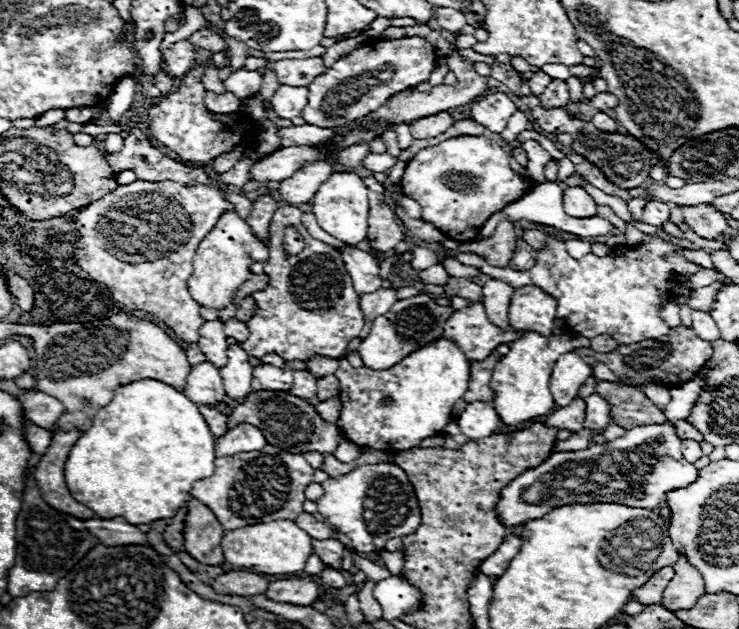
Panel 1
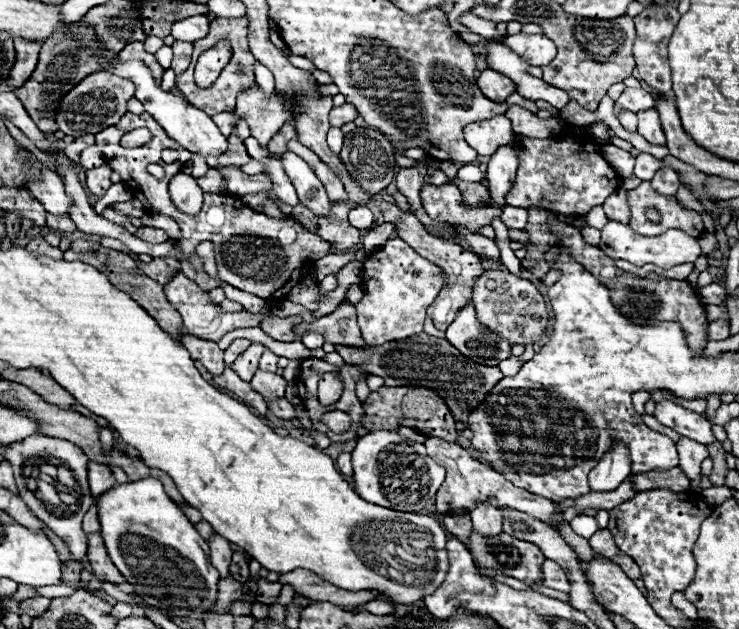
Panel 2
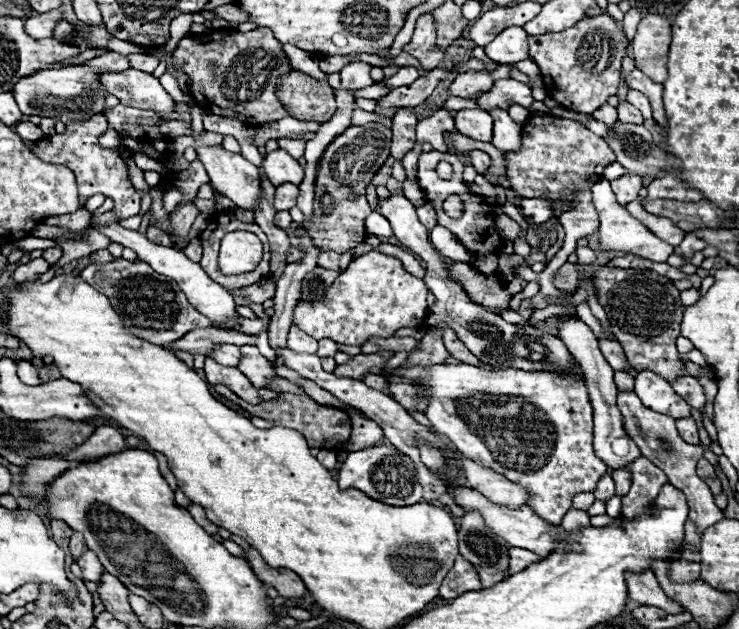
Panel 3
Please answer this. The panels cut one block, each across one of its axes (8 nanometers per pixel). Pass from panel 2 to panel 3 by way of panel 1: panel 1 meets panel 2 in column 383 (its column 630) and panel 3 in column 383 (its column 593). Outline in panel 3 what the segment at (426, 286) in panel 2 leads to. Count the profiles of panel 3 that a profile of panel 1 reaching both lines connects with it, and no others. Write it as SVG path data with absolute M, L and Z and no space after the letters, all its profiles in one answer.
M368 252L354 258L348 268L340 272L334 284L326 290L324 300L300 300L294 308L292 322L316 340L332 338L338 344L360 346L372 336L388 338L400 328L420 326L428 312L426 294L428 288L424 280L408 274L398 258Z

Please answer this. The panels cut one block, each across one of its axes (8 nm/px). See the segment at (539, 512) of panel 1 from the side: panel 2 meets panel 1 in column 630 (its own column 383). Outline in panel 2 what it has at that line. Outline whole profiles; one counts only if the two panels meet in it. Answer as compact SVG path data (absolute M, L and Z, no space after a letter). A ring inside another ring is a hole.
M370 430L368 434L360 436L356 448L352 450L352 466L354 488L364 500L400 512L422 512L428 504L432 504L446 474L438 462L430 460L424 444L414 442L396 430ZM398 478L408 480L408 496L388 494L386 486L390 486L390 480L394 482Z

